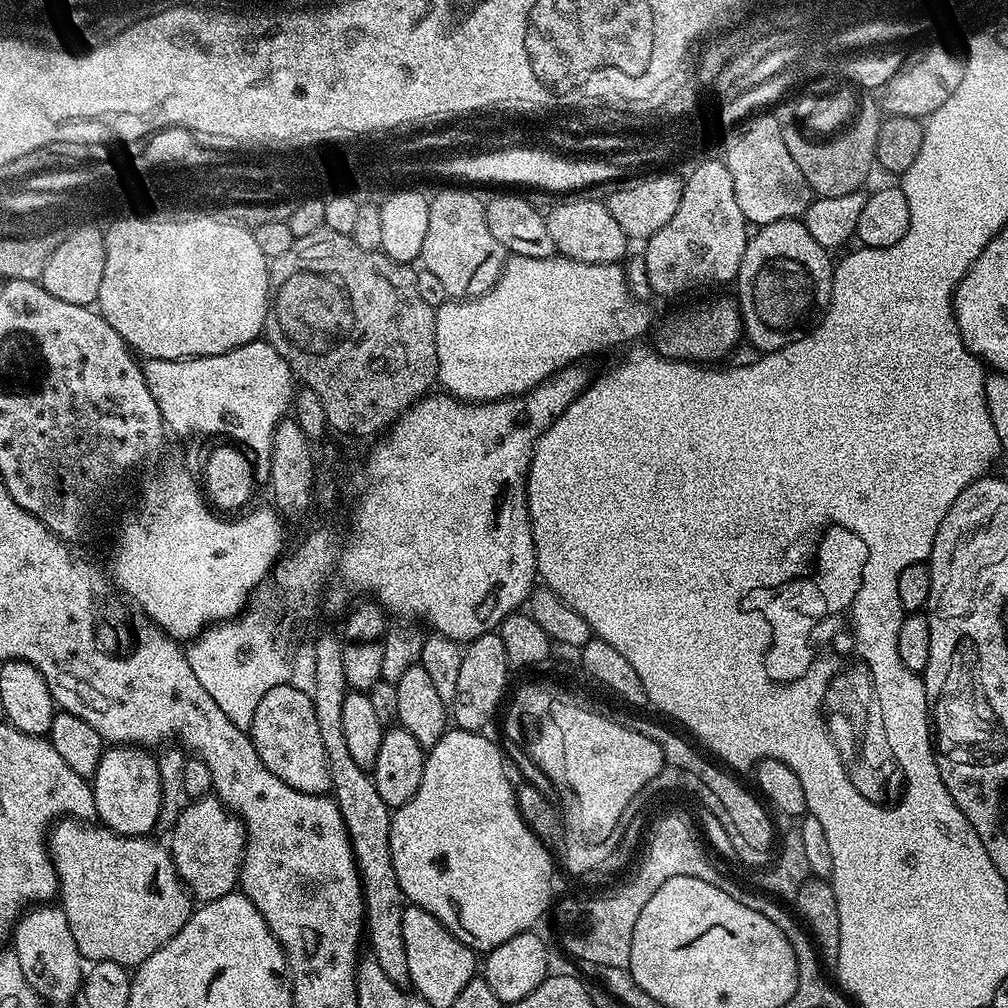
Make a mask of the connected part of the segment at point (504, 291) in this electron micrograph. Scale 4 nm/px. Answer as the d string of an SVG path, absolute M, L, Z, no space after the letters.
M559 254L546 258L513 255L505 263L498 282L485 296L471 300L449 299L436 309L436 379L445 393L457 400L487 402L523 396L558 369L583 361L587 352L618 343L620 332L642 331L643 306L628 288L625 269L619 263L591 264Z

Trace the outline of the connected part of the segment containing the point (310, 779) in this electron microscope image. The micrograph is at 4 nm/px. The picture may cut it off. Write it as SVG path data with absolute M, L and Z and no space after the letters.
M295 683L279 684L258 702L254 722L250 729L252 745L262 758L262 766L270 770L286 786L306 794L323 796L331 793L331 776L328 769L326 747L322 744L321 731L314 702L307 691L295 688Z

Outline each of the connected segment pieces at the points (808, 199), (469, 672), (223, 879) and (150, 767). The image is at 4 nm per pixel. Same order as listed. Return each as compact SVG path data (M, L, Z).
M768 114L747 121L748 129L735 137L730 157L723 159L730 170L730 182L734 182L734 198L738 198L744 219L752 226L803 217L814 199L812 188L802 178L802 170L798 170L790 150L786 150L782 124L764 115Z
M499 631L487 632L467 641L458 673L458 694L452 699L450 716L455 727L465 732L480 732L492 720L492 715L500 708L500 699L509 691L508 672L510 665L506 658L506 646L502 646Z
M215 794L185 803L176 824L170 829L170 836L172 860L176 863L180 880L197 901L217 900L237 891L246 843L244 824Z
M134 744L105 747L102 758L98 762L98 770L90 778L94 806L99 823L123 836L148 836L151 828L160 823L160 807L162 806L162 782L156 765L157 757L149 749Z

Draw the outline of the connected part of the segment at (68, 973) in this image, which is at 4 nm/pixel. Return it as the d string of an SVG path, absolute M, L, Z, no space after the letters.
M33 906L27 909L17 920L10 943L26 982L30 982L45 1005L68 1004L81 995L86 964L74 942L74 934L70 934L70 922L66 922L63 908Z

